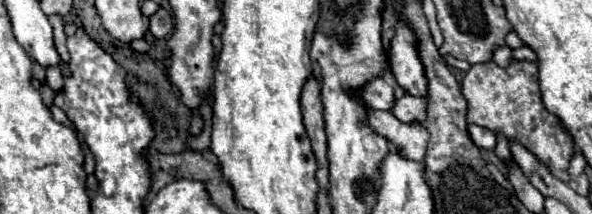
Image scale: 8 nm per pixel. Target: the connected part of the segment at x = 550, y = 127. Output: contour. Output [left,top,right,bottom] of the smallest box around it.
[462,62,574,182]

